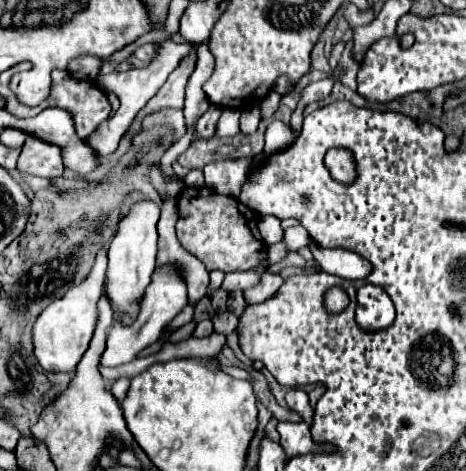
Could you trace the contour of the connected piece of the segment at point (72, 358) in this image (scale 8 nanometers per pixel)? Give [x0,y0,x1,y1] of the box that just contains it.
[33,249,108,372]

